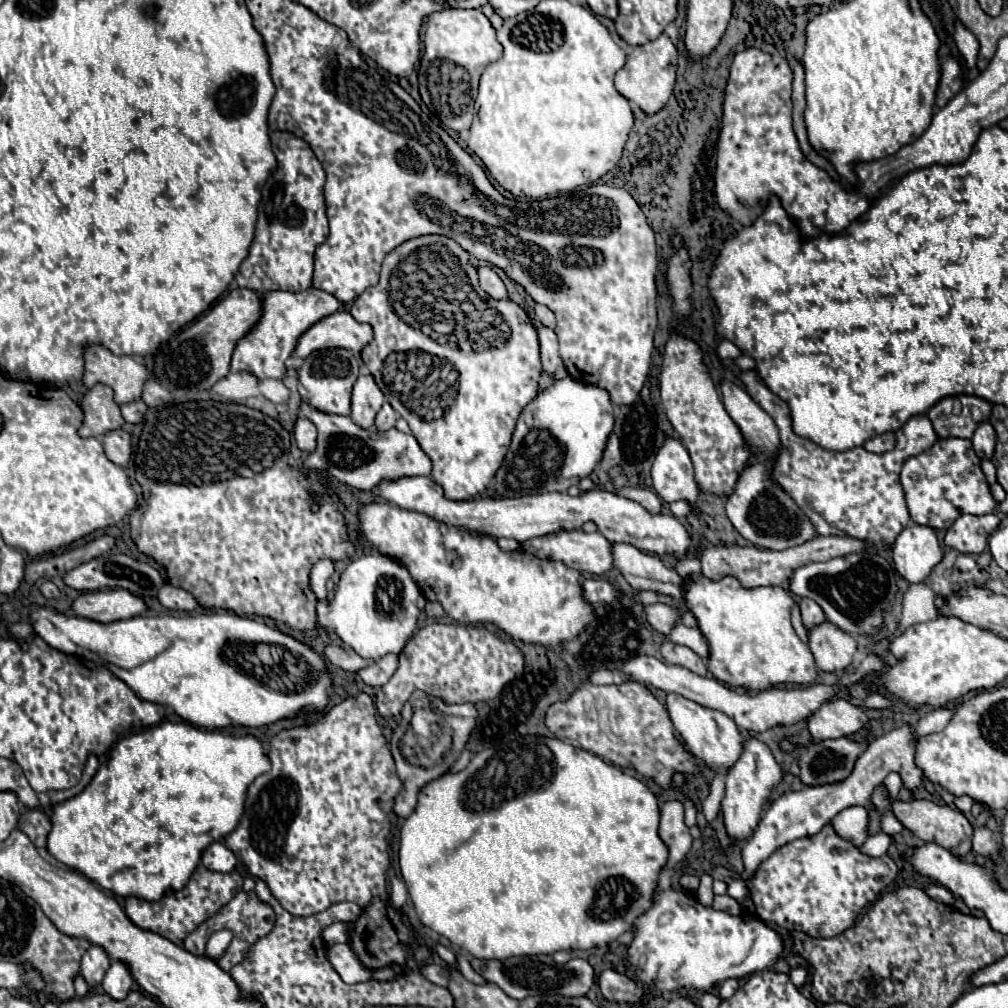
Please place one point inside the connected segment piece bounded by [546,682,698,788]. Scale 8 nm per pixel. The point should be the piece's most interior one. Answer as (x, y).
(626, 724)

